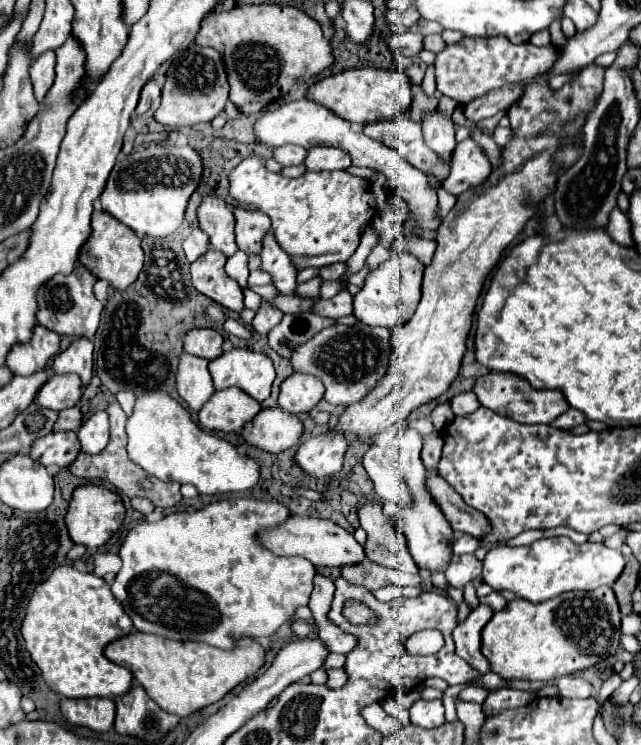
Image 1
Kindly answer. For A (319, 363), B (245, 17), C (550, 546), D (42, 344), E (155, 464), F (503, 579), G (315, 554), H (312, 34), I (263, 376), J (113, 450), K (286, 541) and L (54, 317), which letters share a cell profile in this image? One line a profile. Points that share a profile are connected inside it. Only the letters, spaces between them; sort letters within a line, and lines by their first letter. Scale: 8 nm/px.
A
B H
C F
D
E
G K
I
J
L

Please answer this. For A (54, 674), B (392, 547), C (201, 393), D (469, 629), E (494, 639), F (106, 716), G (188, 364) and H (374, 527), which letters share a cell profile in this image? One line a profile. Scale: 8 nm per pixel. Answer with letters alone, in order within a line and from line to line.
A
B H
C G
D
E
F

